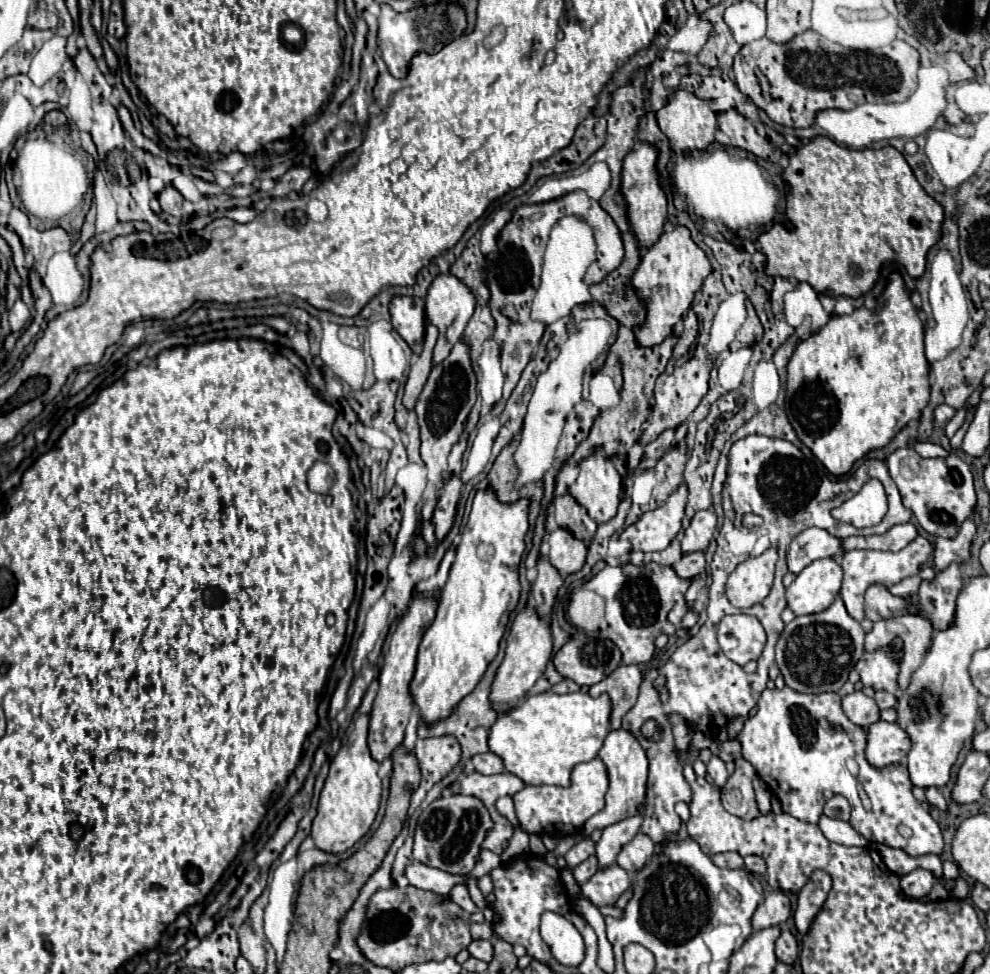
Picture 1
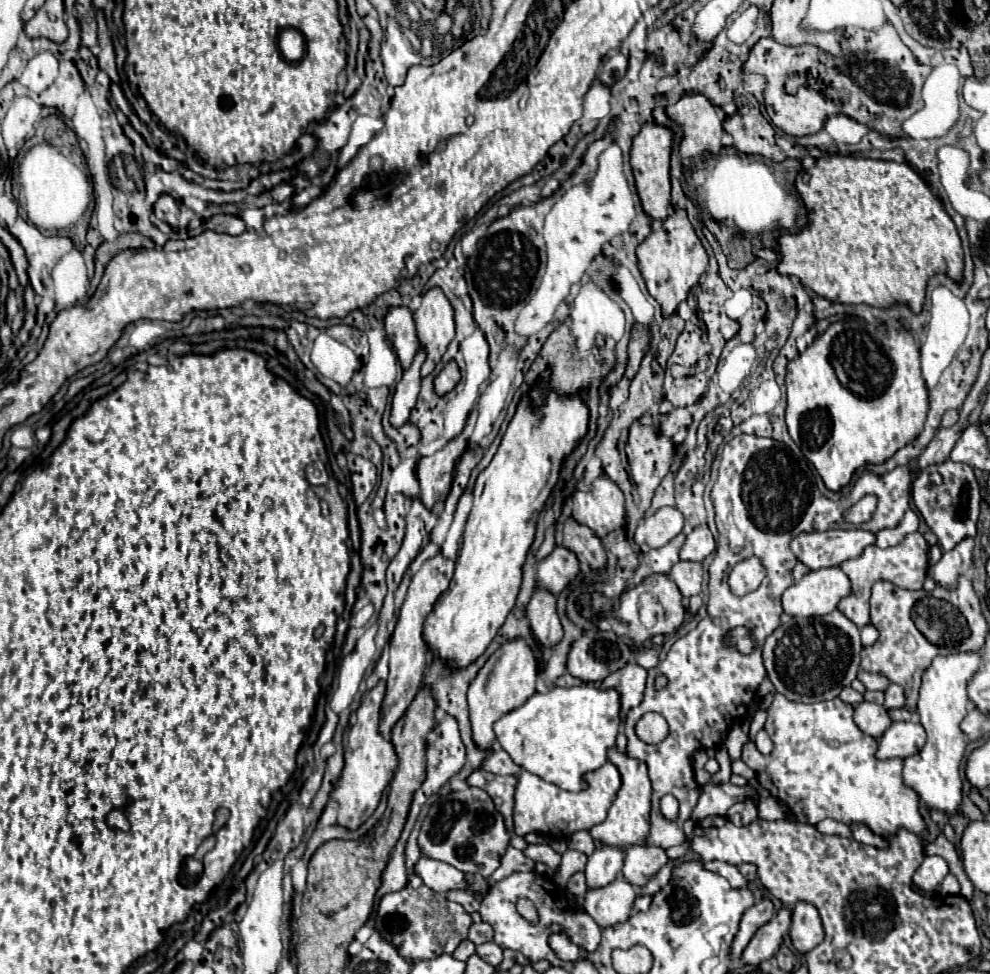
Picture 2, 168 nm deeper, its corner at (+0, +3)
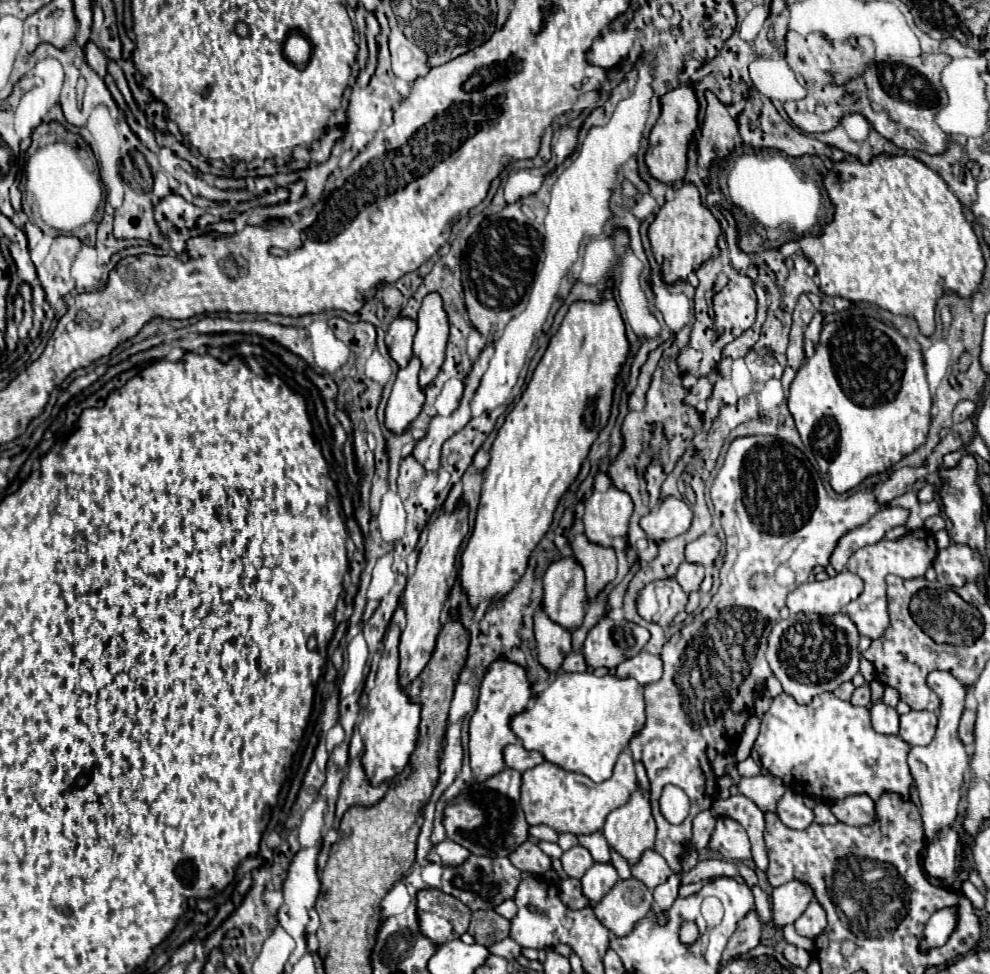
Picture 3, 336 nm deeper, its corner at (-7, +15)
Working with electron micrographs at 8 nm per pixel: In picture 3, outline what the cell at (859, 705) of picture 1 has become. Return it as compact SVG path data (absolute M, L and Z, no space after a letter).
M877 701L869 707L871 711L871 723L873 723L873 729L877 733L889 733L889 735L897 735L899 731L899 713L885 705L883 701Z

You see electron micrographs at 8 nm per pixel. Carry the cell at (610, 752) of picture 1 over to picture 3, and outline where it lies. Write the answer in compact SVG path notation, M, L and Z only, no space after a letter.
M637 785L629 801L609 813L603 833L607 843L617 849L629 865L639 861L645 849L653 847L655 841L655 819L651 815L649 793Z

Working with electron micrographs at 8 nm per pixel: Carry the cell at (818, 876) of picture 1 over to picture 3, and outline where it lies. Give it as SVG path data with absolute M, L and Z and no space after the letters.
M813 899L805 909L805 913L795 921L795 931L809 939L819 937L825 931L825 927L827 927L827 913L817 899Z

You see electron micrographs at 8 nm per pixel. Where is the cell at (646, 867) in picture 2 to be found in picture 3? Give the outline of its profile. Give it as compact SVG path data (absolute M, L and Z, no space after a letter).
M647 849L641 855L641 859L635 865L631 865L631 875L643 881L649 889L655 889L659 883L667 881L667 877L671 875L671 869L655 849Z

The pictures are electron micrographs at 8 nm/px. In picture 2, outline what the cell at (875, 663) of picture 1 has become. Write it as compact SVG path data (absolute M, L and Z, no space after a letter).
M860 671L858 673L858 679L866 685L866 689L870 691L884 691L890 683L886 677L880 677L880 675L872 675L872 673L866 673L866 671Z

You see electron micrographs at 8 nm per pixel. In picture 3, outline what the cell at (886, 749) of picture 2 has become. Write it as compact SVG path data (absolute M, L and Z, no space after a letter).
M909 711L901 715L899 737L909 745L929 745L935 735L937 715L931 711Z

